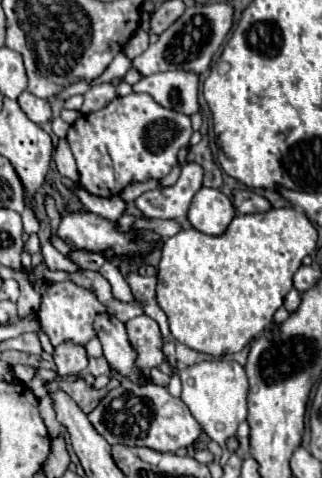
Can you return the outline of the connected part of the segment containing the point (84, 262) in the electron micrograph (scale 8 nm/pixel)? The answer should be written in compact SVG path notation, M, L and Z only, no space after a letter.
M72 250L70 254L66 254L68 260L72 260L74 264L78 264L82 270L100 270L102 264L106 262L100 254L90 254L90 252L84 252L84 250Z

